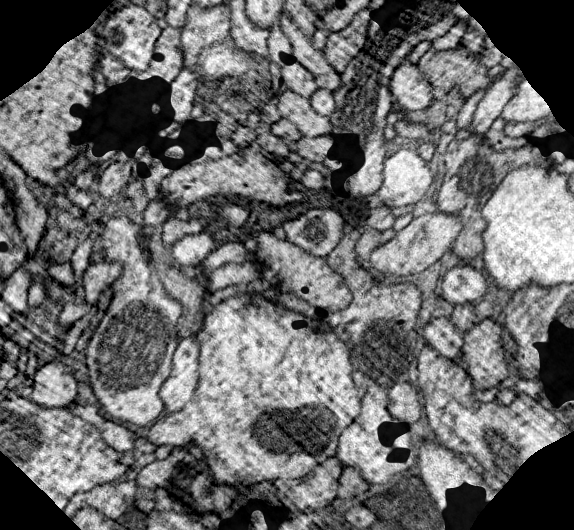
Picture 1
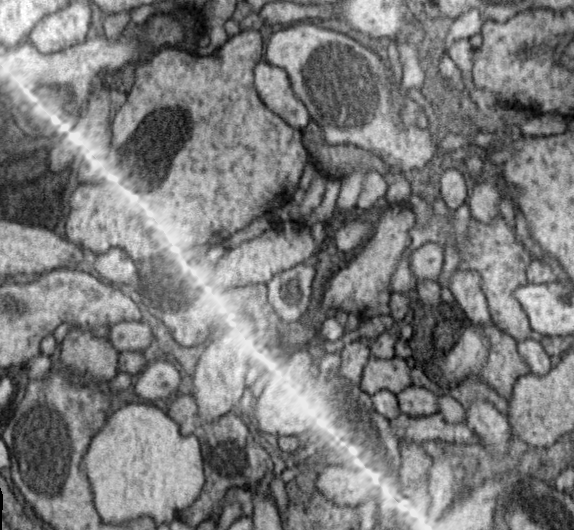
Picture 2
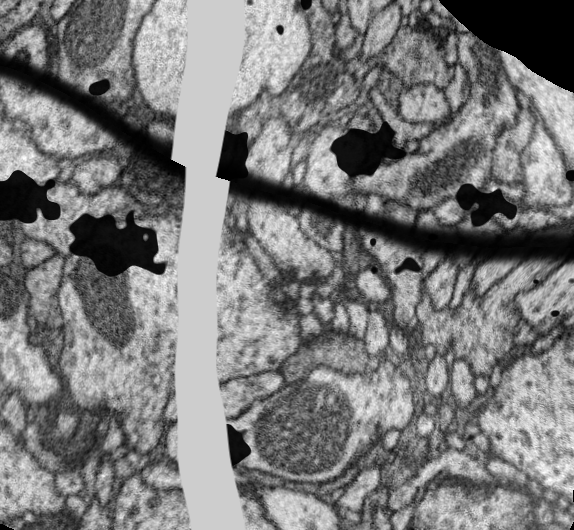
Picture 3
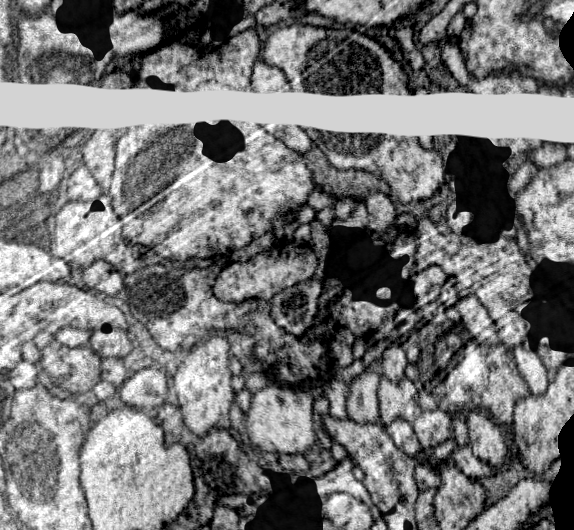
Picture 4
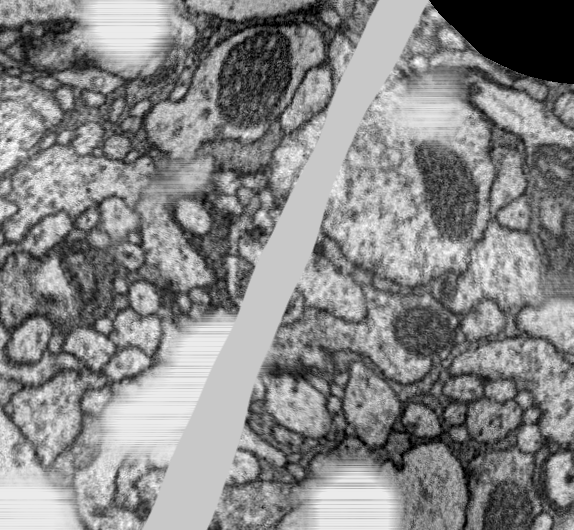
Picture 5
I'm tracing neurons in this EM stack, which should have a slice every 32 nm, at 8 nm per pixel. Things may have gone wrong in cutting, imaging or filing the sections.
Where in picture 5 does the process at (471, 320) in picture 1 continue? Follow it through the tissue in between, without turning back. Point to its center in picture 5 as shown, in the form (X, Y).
(454, 414)

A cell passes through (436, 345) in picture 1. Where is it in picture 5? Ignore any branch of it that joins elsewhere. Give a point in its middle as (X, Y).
(466, 389)

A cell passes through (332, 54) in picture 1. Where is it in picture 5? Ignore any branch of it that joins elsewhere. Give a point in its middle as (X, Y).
(81, 452)

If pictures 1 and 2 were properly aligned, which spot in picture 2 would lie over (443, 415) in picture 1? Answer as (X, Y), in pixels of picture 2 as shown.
(78, 286)

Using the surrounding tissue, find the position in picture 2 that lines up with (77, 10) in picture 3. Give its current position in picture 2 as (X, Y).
(16, 454)

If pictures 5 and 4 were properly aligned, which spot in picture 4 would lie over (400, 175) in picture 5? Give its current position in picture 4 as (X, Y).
(205, 169)

